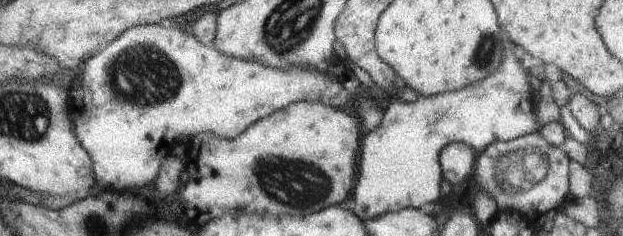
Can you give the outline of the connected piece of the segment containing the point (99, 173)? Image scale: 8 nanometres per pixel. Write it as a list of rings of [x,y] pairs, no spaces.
[[[172,24],[170,27],[134,27],[127,30],[117,41],[111,42],[105,49],[91,56],[81,66],[81,73],[76,74],[68,100],[70,112],[74,115],[76,136],[84,148],[88,148],[89,153],[92,152],[91,159],[94,160],[93,168],[98,184],[108,190],[128,190],[138,186],[152,188],[164,156],[171,154],[171,149],[180,138],[190,139],[198,134],[214,133],[232,140],[238,138],[255,122],[291,104],[314,101],[332,108],[352,110],[356,97],[365,93],[352,70],[339,58],[334,58],[329,70],[325,72],[319,71],[313,65],[289,65],[288,68],[281,69],[252,58],[240,59],[223,53],[214,45],[202,44],[194,34],[189,36]]]

